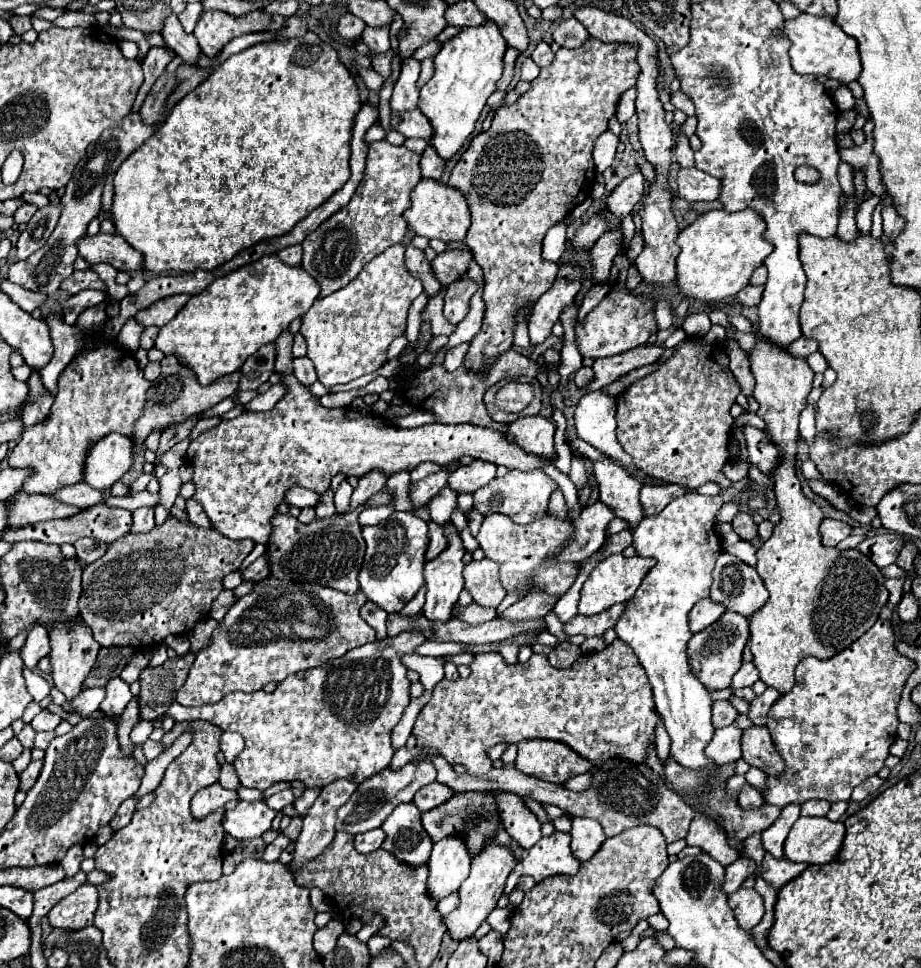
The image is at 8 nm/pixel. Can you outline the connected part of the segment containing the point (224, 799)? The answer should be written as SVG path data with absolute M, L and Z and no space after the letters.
M219 782L213 786L207 786L199 790L193 800L191 800L191 812L195 818L205 818L207 814L215 812L217 808L223 808L229 800L235 800L237 792L235 790L225 790Z

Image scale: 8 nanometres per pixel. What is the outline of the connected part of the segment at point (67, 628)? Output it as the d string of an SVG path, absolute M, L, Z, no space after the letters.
M81 620L71 626L71 624L57 624L51 634L49 634L49 640L51 640L51 652L49 652L49 660L51 660L51 666L53 666L53 680L55 680L55 688L61 690L69 700L73 700L75 696L81 694L83 690L83 680L89 676L89 672L93 670L95 666L95 660L97 660L97 652L99 652L99 644L93 640L93 634L91 634L91 628L87 628L87 624L83 624Z

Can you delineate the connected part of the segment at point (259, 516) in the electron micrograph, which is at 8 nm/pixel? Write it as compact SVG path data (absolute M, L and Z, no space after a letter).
M283 332L279 340L275 340L277 346L277 356L275 356L275 368L281 368L281 384L287 388L287 394L275 404L273 410L253 414L245 412L233 420L221 420L215 428L203 432L199 438L191 440L187 448L187 462L193 466L193 482L197 486L195 500L203 504L205 514L209 516L211 524L215 530L219 530L223 536L231 540L243 540L251 538L257 544L267 544L269 534L271 534L271 518L277 514L277 504L283 502L285 490L291 486L301 486L309 488L317 494L323 494L329 490L331 478L337 472L343 472L345 476L357 476L361 478L363 474L371 470L381 470L385 476L393 476L401 470L411 472L417 464L429 460L439 466L447 466L457 462L461 456L471 456L477 460L487 460L497 466L505 466L509 470L521 470L529 472L535 468L543 468L543 464L549 460L545 456L529 454L523 448L519 448L515 442L509 442L505 434L491 430L491 428L479 428L473 424L423 424L417 428L399 428L391 424L383 416L375 416L373 412L357 412L353 408L323 408L319 404L319 398L311 394L307 386L303 386L295 376L293 376L293 334Z

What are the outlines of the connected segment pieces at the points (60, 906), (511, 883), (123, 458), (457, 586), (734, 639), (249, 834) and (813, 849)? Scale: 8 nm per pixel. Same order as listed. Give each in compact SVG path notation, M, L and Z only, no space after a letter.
M81 884L73 894L57 902L47 914L53 928L81 930L93 924L97 910L97 888L93 884Z
M563 832L541 838L533 848L527 850L527 858L523 858L509 875L503 895L508 896L513 891L523 874L535 878L535 882L541 882L549 876L573 876L575 872L579 872L581 862L571 854L569 842L571 836Z
M109 434L89 450L85 482L93 488L111 488L133 466L133 444L123 434Z
M451 522L445 524L445 534L447 534L449 546L435 560L429 560L425 564L427 602L423 606L423 614L427 616L427 620L433 620L433 622L447 622L447 620L451 620L451 610L455 608L455 604L459 600L459 594L463 590L463 560L461 558L465 554L465 548L463 548L463 542L459 538L457 528Z
M727 610L719 622L711 624L699 634L693 634L693 638L689 640L687 656L689 656L691 672L709 692L729 688L733 674L741 668L741 654L747 640L749 640L749 620Z
M239 802L233 810L229 810L223 818L223 830L241 840L241 838L259 838L263 832L271 828L275 818L275 810L267 808L265 802Z
M799 818L787 840L785 858L791 862L829 864L837 858L845 838L845 826L827 818Z

